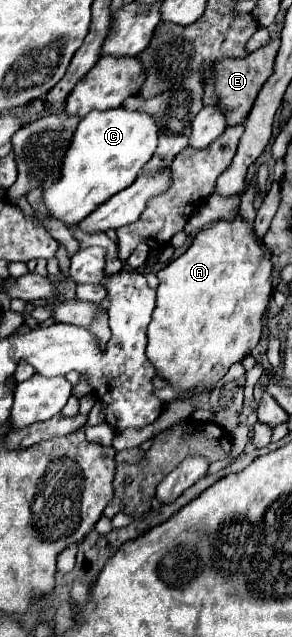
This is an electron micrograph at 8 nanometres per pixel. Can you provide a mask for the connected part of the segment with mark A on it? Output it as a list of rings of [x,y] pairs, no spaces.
[[[240,211],[236,217],[220,219],[212,227],[198,231],[190,249],[160,273],[156,309],[148,325],[146,355],[158,373],[170,379],[178,391],[190,391],[196,385],[208,385],[222,379],[232,363],[242,361],[260,341],[262,317],[272,299],[272,251],[260,243],[254,225],[244,221]]]

